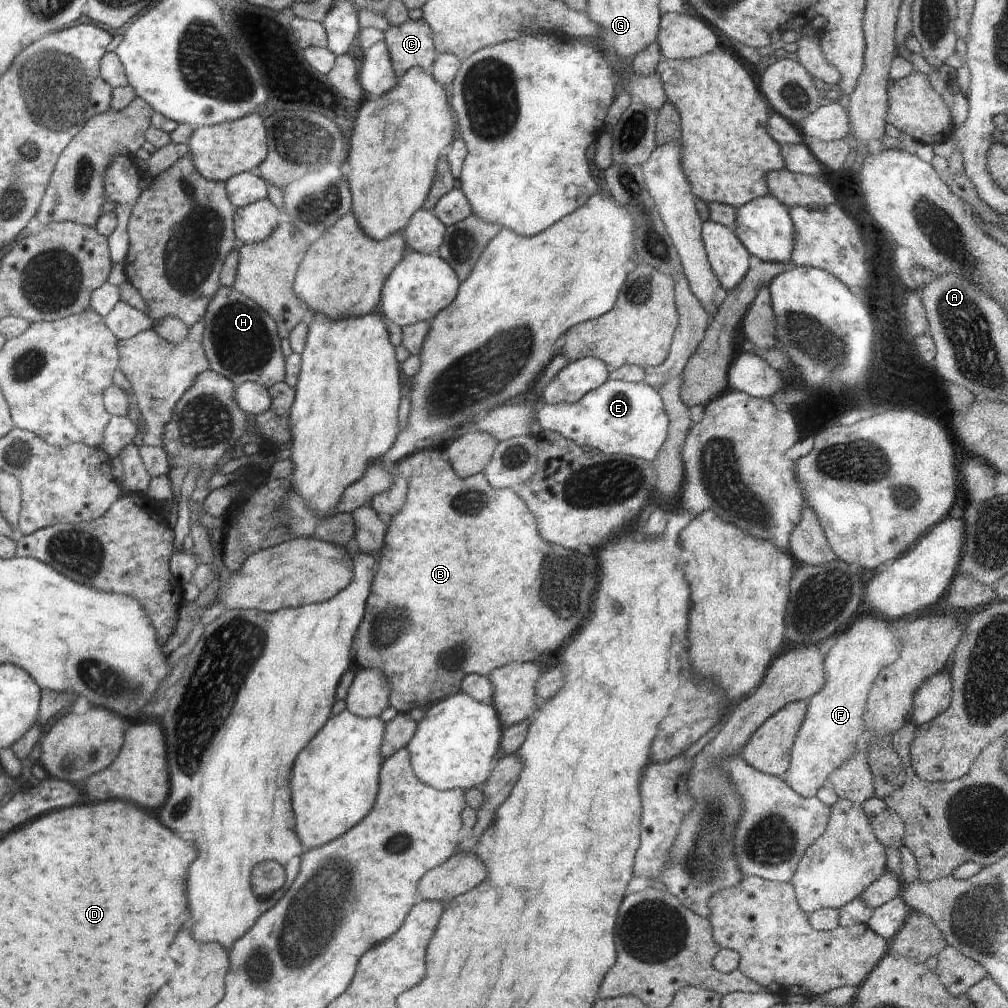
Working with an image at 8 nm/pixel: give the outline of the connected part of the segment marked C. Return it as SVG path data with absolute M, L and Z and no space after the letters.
M408 19L401 25L390 25L385 30L384 42L392 55L393 68L398 78L414 67L429 73L436 60L433 31L422 20Z

